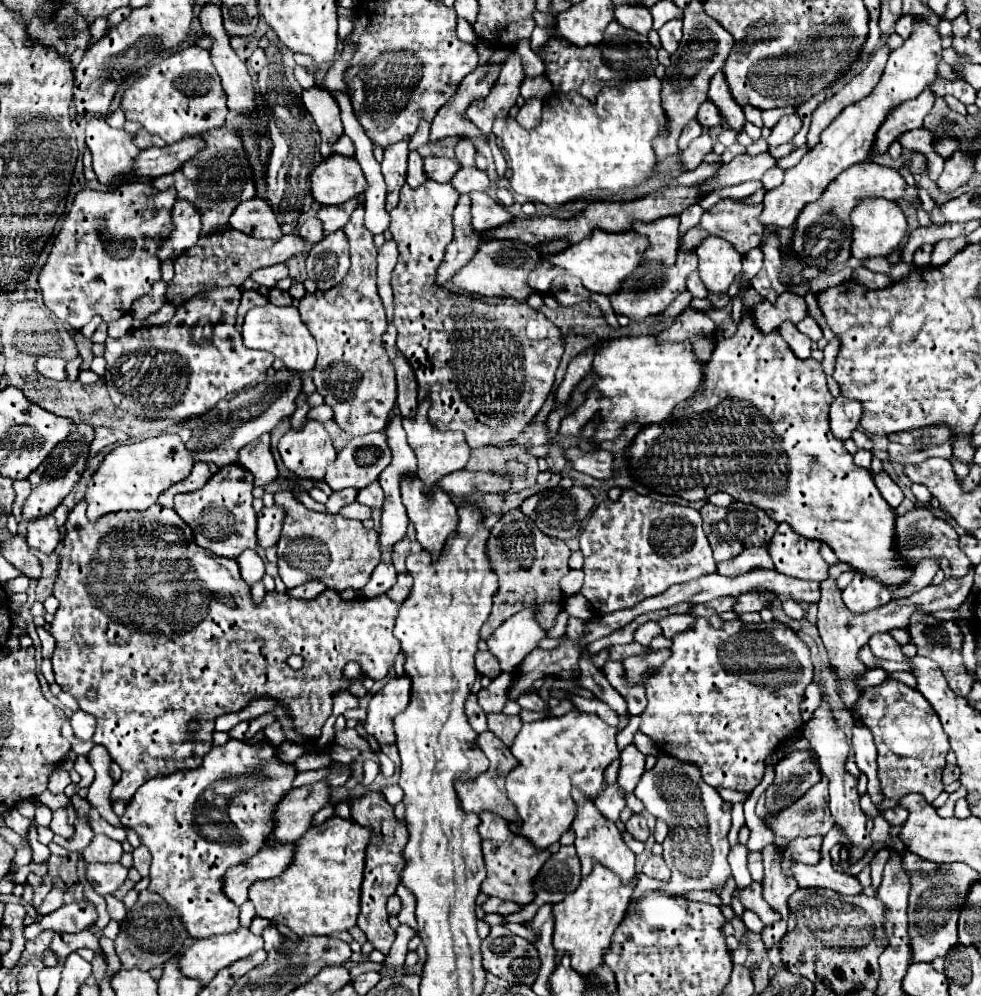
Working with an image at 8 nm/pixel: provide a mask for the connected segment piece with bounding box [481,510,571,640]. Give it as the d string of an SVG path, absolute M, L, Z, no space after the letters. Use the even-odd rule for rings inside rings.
M511 510L491 528L487 548L489 562L491 566L495 566L495 572L499 576L499 590L493 596L493 614L483 624L481 638L487 640L503 620L513 616L519 608L529 606L539 606L539 624L547 630L553 628L559 610L563 610L563 594L559 590L559 580L569 572L567 560L571 556L571 550L567 548L567 544L563 540L545 536L535 524L531 524L531 518L523 516L519 510ZM509 582L523 582L521 592L515 592L513 584L509 586Z

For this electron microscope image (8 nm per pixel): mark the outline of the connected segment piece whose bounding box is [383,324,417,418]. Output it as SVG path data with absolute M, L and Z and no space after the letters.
M389 324L387 332L383 336L383 344L385 344L385 350L397 372L397 406L399 406L401 414L409 418L415 414L415 408L417 408L417 380L415 380L415 372L413 372L411 364L397 350L395 338L397 338L395 326Z

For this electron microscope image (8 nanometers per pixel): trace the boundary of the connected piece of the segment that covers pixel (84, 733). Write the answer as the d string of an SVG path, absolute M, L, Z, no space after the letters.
M77 710L71 716L71 726L73 726L73 734L79 740L91 740L95 732L95 718L83 710Z

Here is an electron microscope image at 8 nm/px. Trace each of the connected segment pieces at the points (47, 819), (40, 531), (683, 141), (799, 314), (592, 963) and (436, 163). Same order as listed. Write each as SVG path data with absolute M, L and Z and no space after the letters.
M37 802L37 810L35 810L35 824L39 824L39 826L49 826L53 817L52 814L52 810L49 810L47 806L43 806L43 804Z
M53 514L33 520L27 526L27 544L43 554L51 554L59 544L59 528L55 526Z
M691 120L691 124L687 124L687 128L683 128L683 132L681 132L681 138L679 138L679 150L687 148L687 144L689 144L691 140L695 140L697 136L701 136L701 132L703 132L701 124L699 124L697 120Z
M783 292L783 294L779 294L777 302L771 304L765 300L765 302L751 306L749 310L755 320L755 326L765 334L777 330L779 324L783 324L785 320L799 324L799 320L803 320L807 316L807 304L805 304L803 296L797 296L793 292Z
M595 864L593 872L581 878L579 888L567 894L559 904L553 906L553 916L555 916L553 946L557 950L557 960L565 952L569 952L571 966L579 974L589 974L593 968L603 964L603 952L605 948L609 948L611 936L625 916L635 884L637 880L631 880L631 884L621 884L615 872L611 872L609 868L603 868L601 864Z
M425 158L423 162L423 172L429 180L433 182L451 182L451 178L455 176L455 172L459 170L459 164L453 160L445 160L445 158Z

